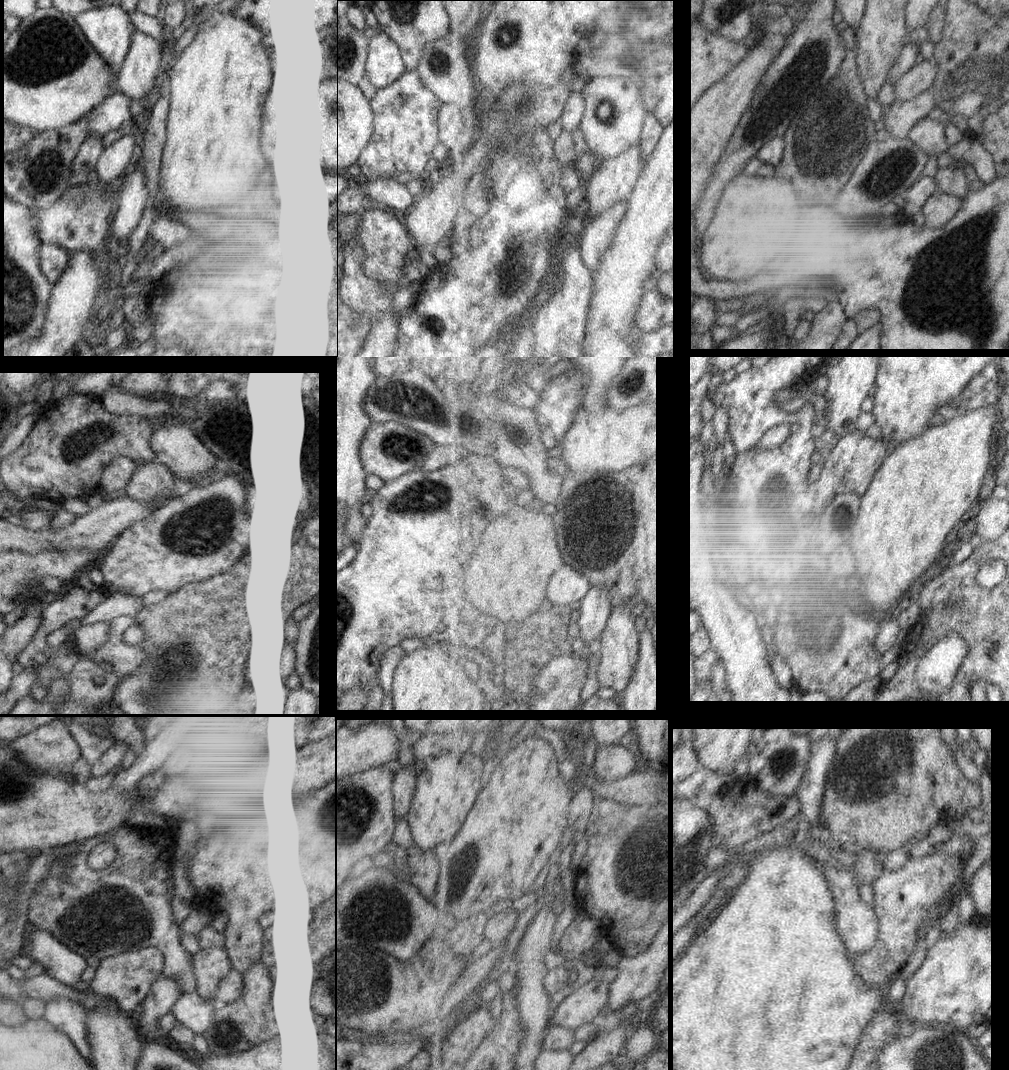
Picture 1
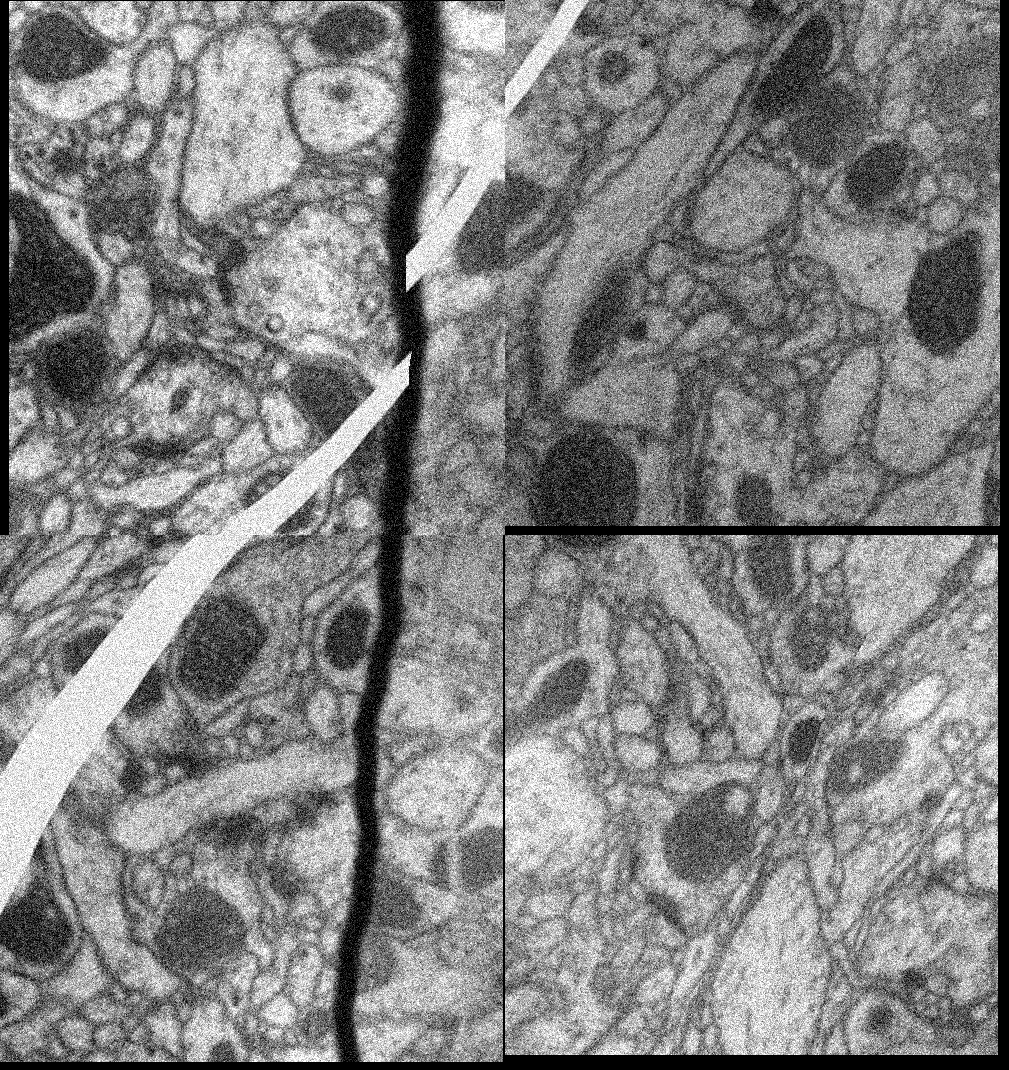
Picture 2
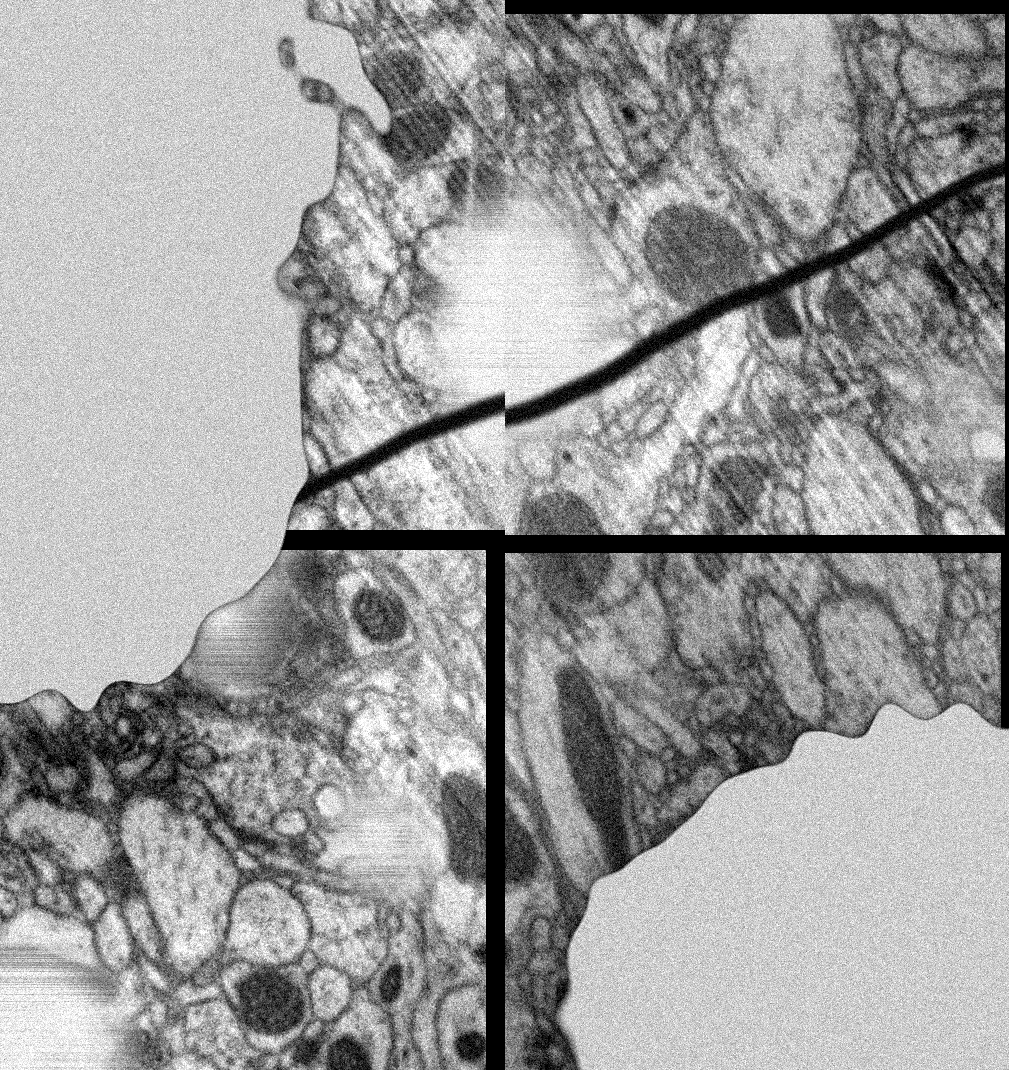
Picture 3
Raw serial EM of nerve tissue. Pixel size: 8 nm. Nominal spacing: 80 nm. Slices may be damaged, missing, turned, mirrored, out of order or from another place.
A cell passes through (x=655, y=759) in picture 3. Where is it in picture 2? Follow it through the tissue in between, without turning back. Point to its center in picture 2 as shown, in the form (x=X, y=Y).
(x=677, y=289)

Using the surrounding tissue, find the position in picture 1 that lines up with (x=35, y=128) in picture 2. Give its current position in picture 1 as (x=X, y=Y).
(x=25, y=134)

